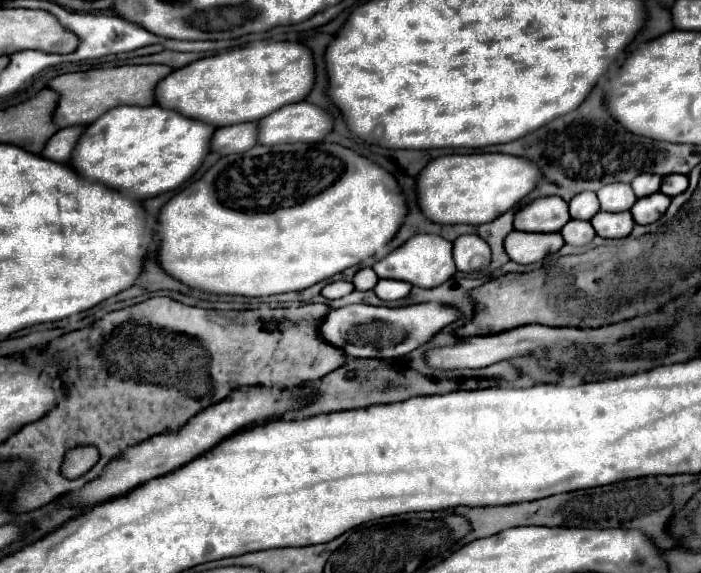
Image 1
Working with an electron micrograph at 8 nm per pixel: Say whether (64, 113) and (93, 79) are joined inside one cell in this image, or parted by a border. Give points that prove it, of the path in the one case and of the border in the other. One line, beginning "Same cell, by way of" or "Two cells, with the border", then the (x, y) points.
Same cell, by way of (65, 104)

